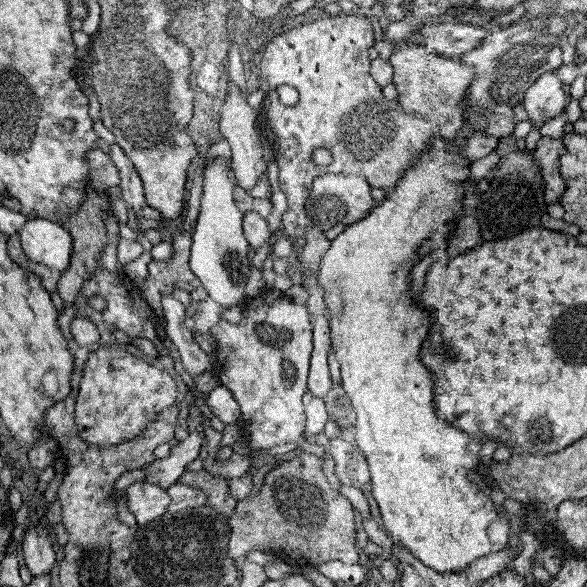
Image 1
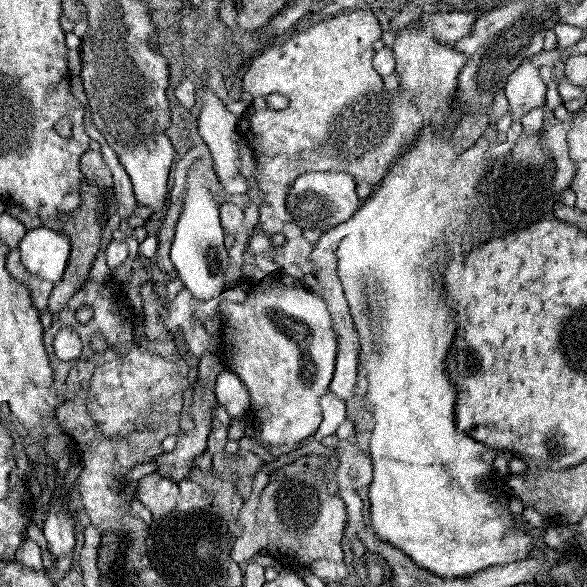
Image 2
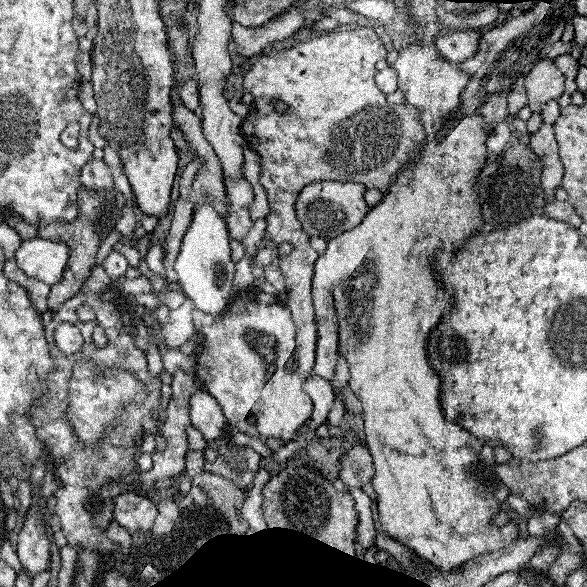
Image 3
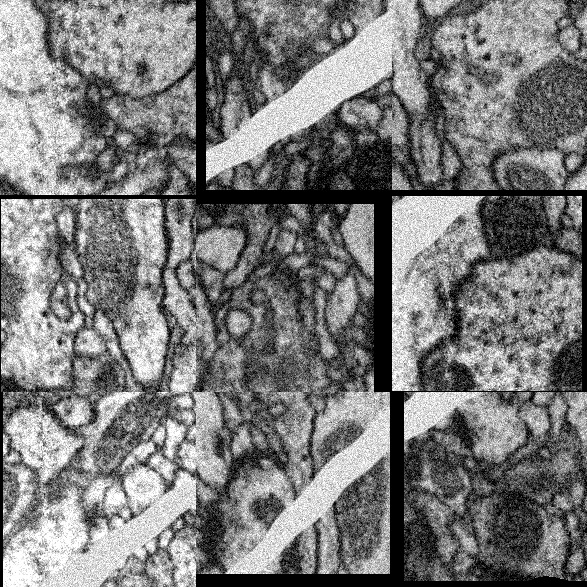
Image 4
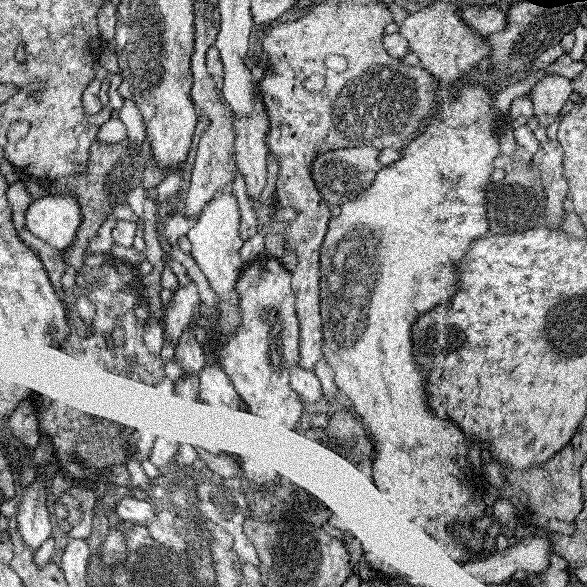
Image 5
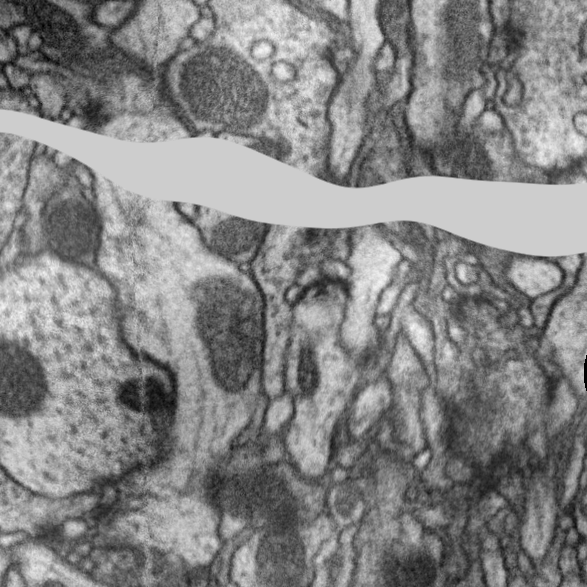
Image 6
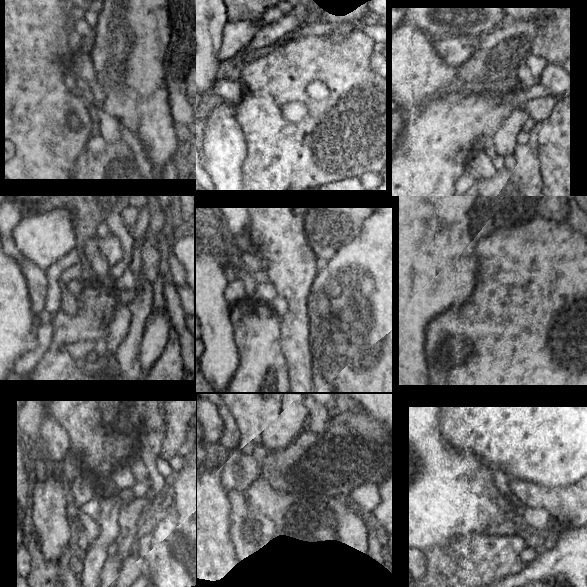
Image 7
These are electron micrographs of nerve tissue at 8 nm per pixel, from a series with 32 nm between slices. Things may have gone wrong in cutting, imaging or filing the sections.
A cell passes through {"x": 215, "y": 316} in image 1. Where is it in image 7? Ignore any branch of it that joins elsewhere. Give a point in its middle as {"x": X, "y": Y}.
{"x": 159, "y": 326}

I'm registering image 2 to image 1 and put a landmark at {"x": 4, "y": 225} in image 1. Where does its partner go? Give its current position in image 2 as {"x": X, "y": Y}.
{"x": 5, "y": 235}

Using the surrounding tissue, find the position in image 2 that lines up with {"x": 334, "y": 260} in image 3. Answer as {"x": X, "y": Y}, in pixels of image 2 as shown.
{"x": 359, "y": 246}

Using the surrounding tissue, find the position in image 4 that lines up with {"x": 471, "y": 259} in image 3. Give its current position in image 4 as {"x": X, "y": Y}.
{"x": 475, "y": 287}

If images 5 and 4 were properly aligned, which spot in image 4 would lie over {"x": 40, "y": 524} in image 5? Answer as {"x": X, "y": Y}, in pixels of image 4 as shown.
{"x": 243, "y": 115}

